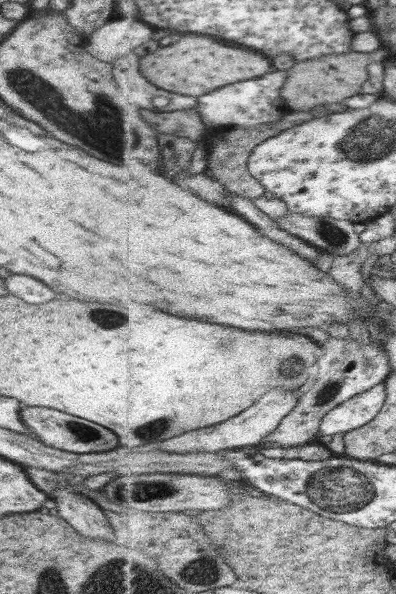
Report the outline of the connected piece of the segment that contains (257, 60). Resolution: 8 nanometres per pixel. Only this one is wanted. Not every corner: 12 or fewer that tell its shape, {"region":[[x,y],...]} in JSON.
{"region":[[187,35],[143,59],[161,89],[201,97],[277,69],[251,49]]}

